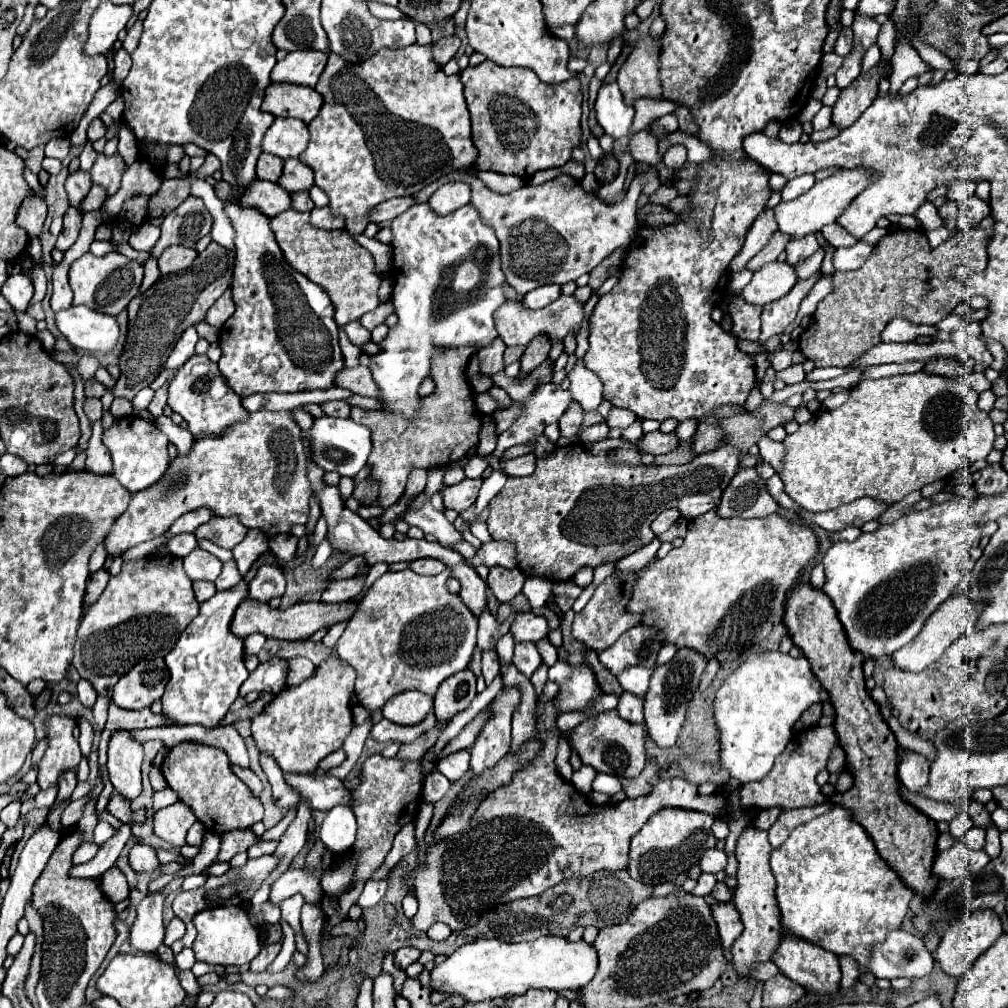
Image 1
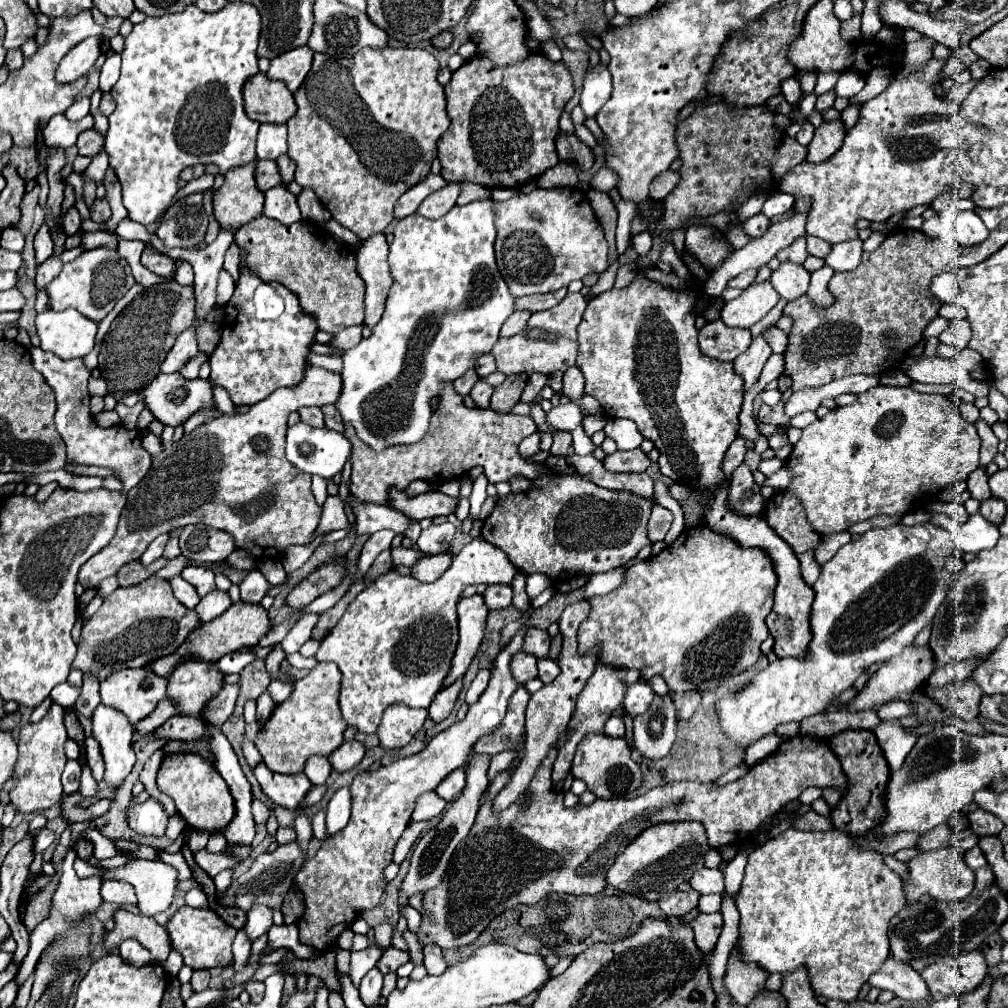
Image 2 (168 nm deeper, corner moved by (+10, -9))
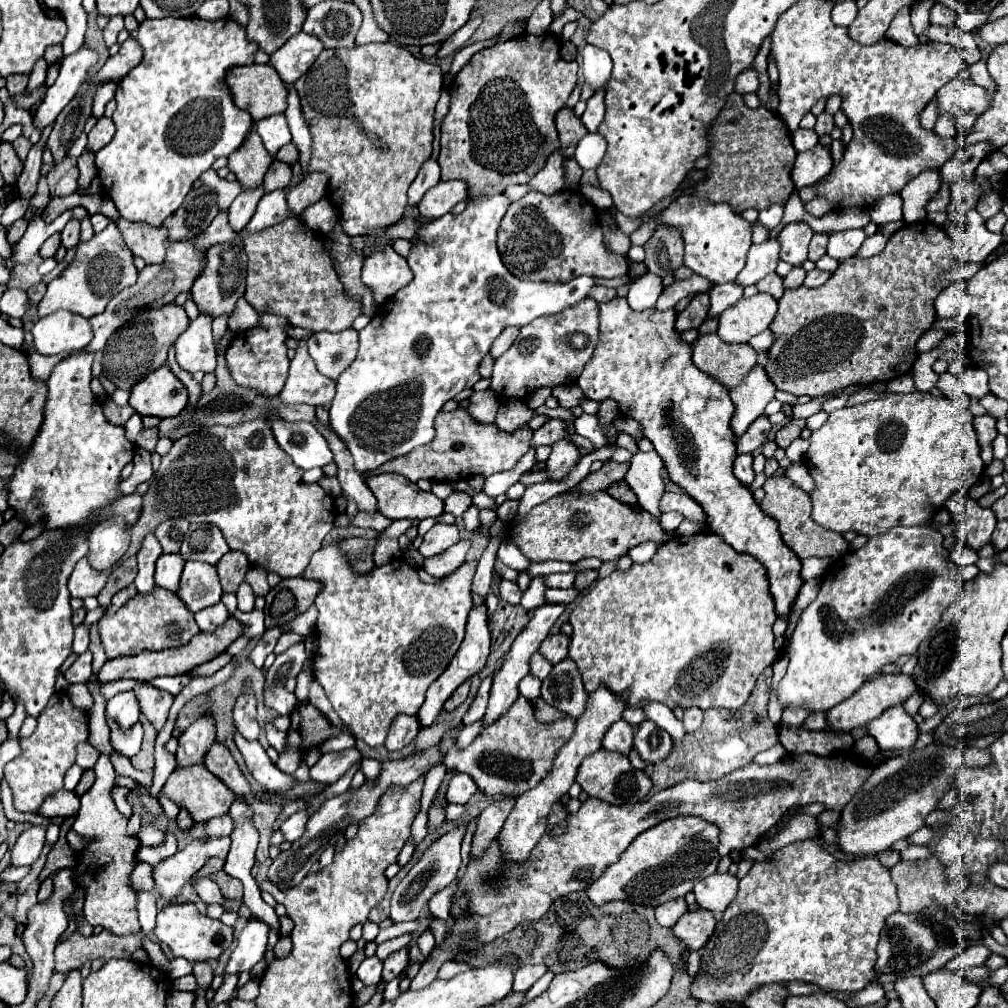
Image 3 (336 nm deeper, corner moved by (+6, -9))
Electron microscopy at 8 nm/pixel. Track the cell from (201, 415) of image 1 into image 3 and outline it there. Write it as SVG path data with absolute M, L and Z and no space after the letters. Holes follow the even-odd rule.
M162 365L150 373L136 389L132 389L130 407L140 415L154 415L160 419L178 417L188 403L188 391L178 377Z

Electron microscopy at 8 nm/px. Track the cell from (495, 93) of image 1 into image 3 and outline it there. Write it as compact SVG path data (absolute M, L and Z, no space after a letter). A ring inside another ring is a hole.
M546 31L544 35L522 33L510 41L478 51L454 77L450 87L450 109L442 119L440 157L442 181L462 179L470 187L470 201L482 195L498 195L508 185L528 183L560 147L556 131L556 113L566 105L576 87L576 61L564 61L560 43Z

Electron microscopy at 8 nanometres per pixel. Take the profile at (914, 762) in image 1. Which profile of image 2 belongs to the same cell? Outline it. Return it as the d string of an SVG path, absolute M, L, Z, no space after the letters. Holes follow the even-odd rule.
M898 719L880 721L874 729L874 735L876 735L878 745L884 751L884 757L892 769L902 767L906 755L912 751L914 743L918 739L918 733L906 731L906 727L902 727L898 723Z

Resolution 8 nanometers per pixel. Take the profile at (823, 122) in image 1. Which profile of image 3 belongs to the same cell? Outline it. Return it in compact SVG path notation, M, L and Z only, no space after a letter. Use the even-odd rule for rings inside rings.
M796 129L792 133L792 145L798 153L812 149L818 143L818 135L814 129Z

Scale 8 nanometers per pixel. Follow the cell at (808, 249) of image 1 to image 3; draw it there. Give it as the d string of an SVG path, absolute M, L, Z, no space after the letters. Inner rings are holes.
M804 221L786 225L778 233L778 239L782 243L780 259L790 265L802 265L808 259L808 245L810 245L812 235L814 235L814 231Z

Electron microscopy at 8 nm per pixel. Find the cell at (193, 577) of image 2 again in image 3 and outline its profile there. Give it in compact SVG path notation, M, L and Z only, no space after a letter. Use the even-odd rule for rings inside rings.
M188 561L184 565L178 595L188 605L190 611L198 611L218 603L222 595L222 587L218 581L216 567L208 563Z

